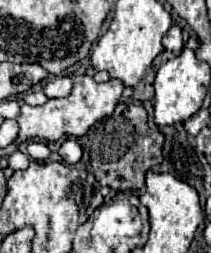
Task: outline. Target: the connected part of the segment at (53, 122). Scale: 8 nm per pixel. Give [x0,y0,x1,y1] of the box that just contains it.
[18,75,122,141]

